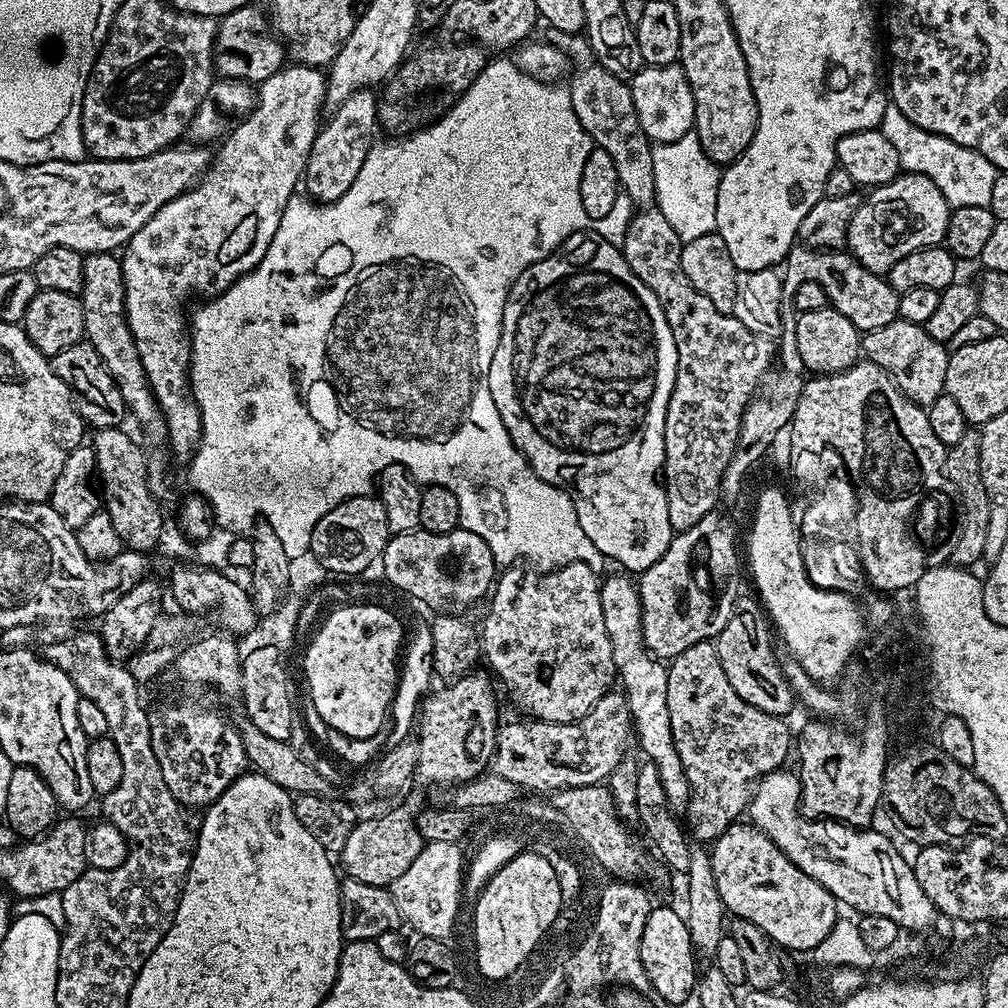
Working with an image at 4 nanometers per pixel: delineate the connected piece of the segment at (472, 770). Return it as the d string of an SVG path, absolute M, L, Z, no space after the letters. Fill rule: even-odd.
M461 675L441 692L423 697L418 708L420 737L416 740L415 775L428 784L459 786L485 775L496 754L496 692L484 676Z

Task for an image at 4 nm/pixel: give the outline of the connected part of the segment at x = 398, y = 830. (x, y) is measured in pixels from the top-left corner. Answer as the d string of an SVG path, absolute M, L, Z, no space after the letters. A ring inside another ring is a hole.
M396 808L385 816L376 816L373 820L361 819L350 830L346 846L338 854L339 863L349 877L358 882L370 882L370 886L388 888L404 871L410 870L410 862L418 858L426 841L416 829L413 813L404 808Z

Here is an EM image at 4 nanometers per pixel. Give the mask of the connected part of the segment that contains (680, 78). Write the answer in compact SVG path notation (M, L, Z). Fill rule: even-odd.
M679 63L658 66L657 68L645 66L631 77L630 87L634 98L634 110L638 110L638 122L642 122L642 130L653 145L678 142L678 138L693 131L696 123L696 111L694 110L696 94L692 91L692 83L688 81L687 71L681 68Z

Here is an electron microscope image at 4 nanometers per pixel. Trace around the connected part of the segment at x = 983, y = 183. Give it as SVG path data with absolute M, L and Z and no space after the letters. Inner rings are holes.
M891 102L882 114L878 131L886 138L890 138L894 150L898 150L901 169L904 172L917 172L930 178L930 182L934 182L934 186L942 190L942 198L946 198L946 202L952 208L989 207L990 194L994 194L998 169L982 154L966 146L958 146L958 142L950 138L914 126L914 122L910 122L910 118L906 118L906 114L902 114L902 110L898 110L898 106Z

